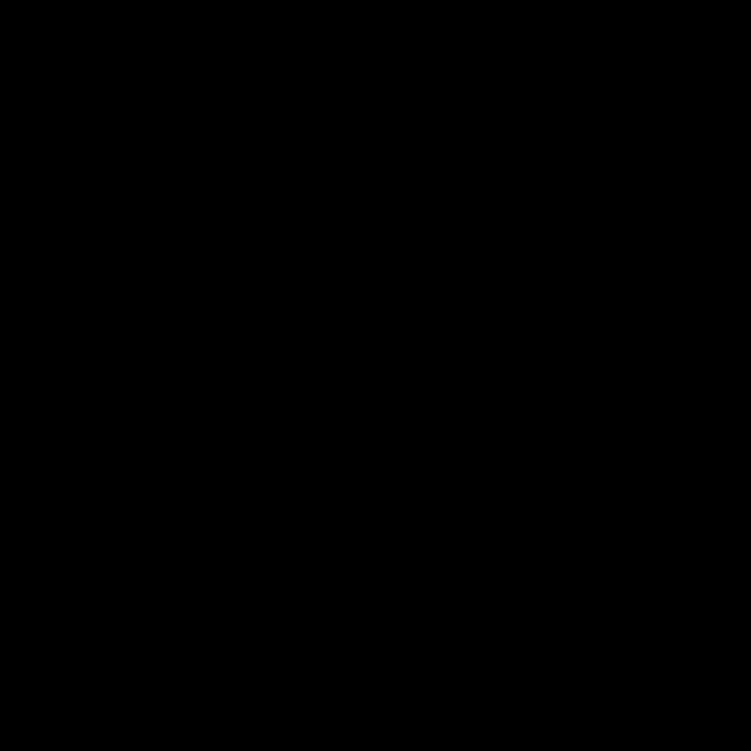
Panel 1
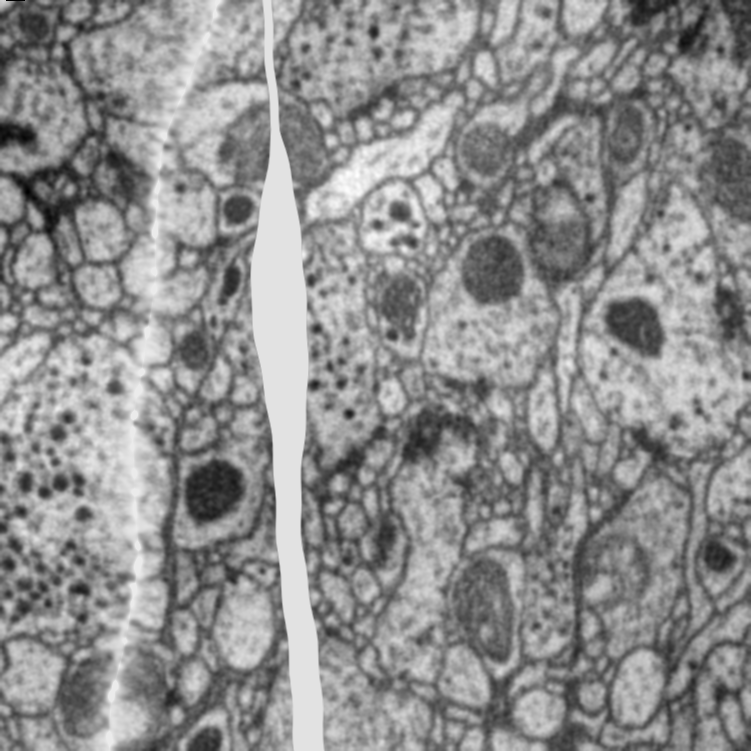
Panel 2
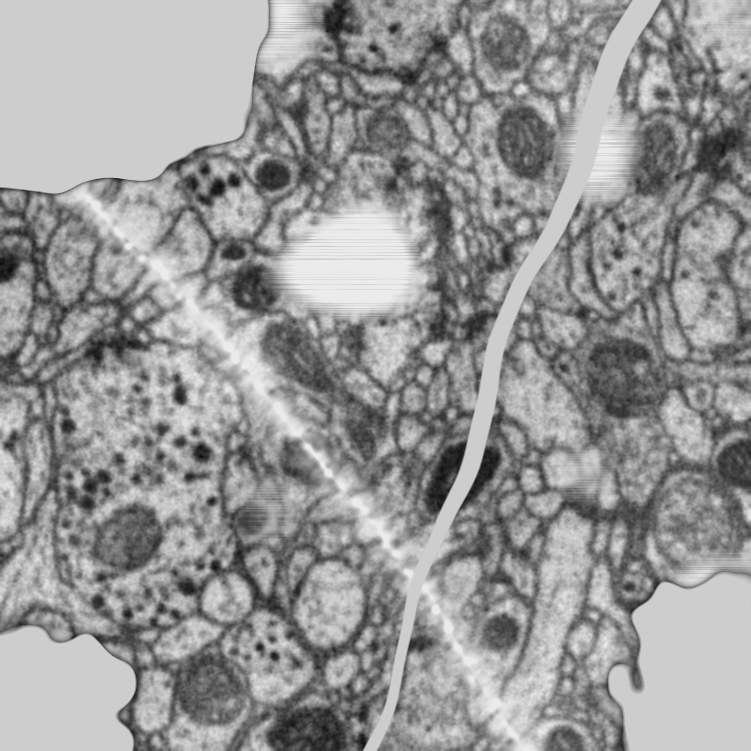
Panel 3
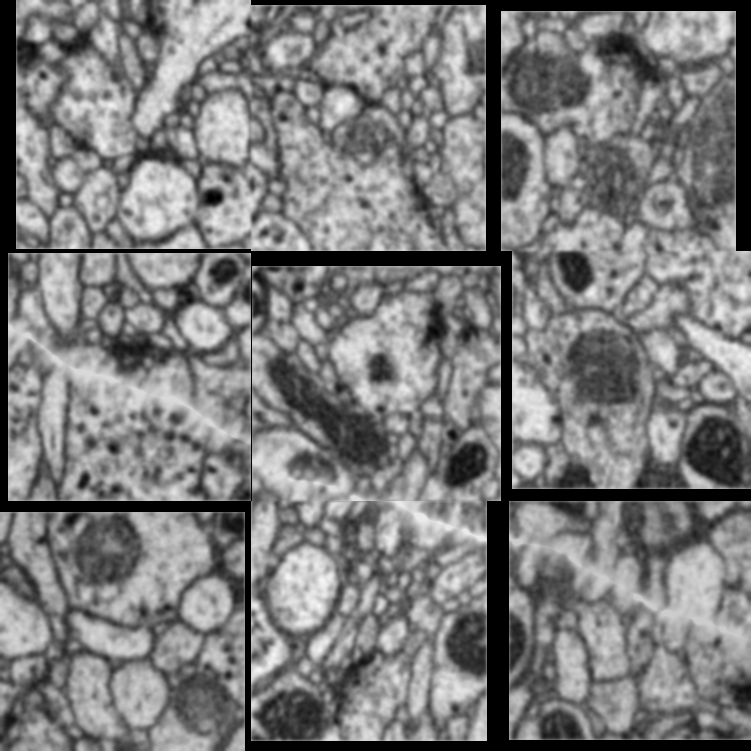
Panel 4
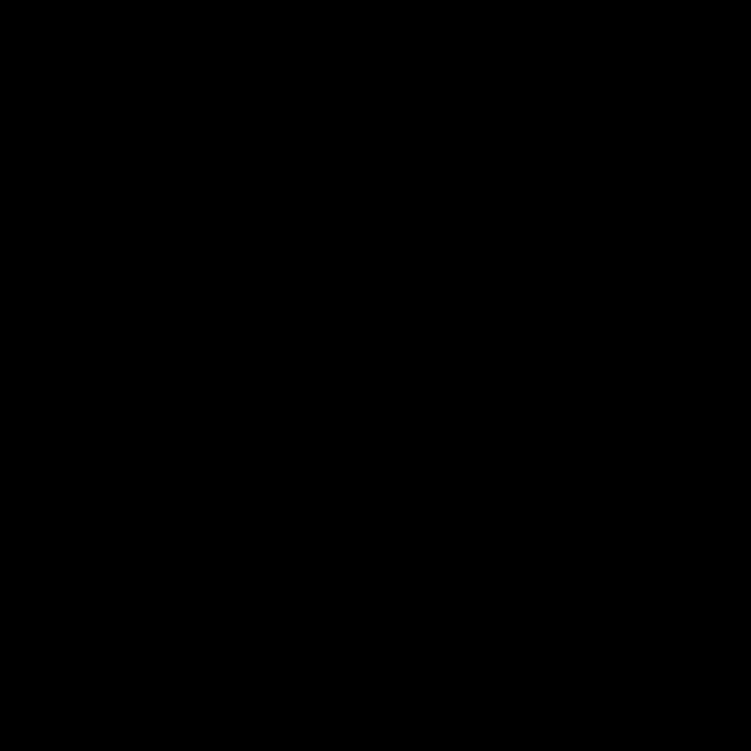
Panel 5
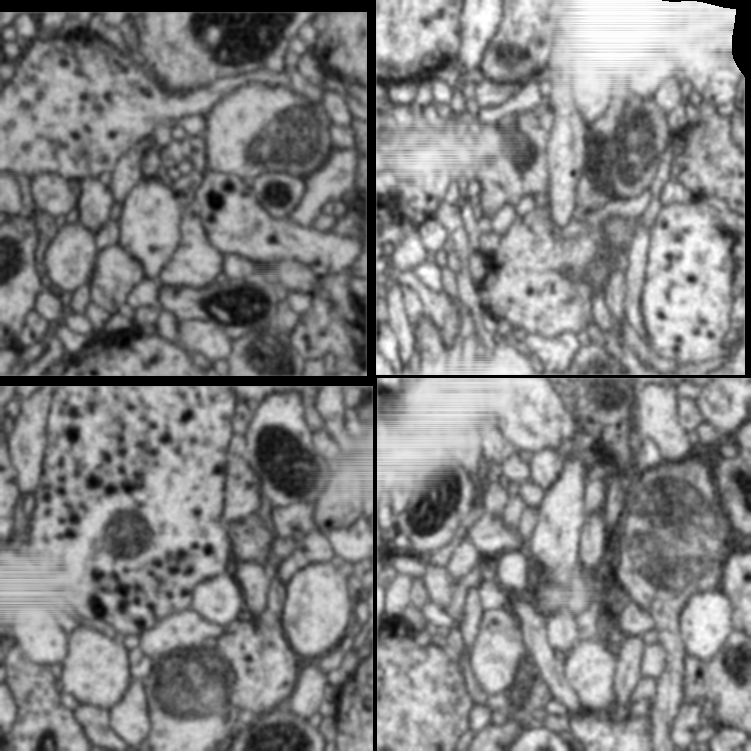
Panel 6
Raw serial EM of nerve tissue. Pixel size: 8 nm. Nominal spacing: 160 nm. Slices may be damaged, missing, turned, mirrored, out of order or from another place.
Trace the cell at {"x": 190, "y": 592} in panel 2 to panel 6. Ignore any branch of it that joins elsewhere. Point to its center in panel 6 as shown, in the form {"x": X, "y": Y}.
{"x": 251, "y": 540}

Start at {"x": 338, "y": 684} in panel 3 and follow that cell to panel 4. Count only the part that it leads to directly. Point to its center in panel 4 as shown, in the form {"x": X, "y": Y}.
{"x": 319, "y": 646}

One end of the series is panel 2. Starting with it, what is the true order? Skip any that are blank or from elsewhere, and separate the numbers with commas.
2, 6, 3, 4

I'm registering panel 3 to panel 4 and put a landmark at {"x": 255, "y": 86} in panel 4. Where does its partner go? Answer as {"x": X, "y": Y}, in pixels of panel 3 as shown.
{"x": 273, "y": 77}

